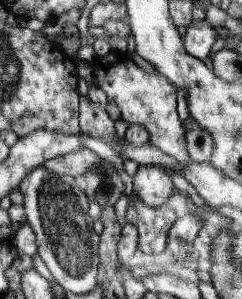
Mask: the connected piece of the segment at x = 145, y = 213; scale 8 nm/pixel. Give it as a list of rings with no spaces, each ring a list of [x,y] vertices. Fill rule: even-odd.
[[[134,198],[133,202],[128,205],[126,211],[126,223],[133,223],[133,225],[138,229],[138,249],[148,255],[160,254],[164,249],[166,249],[168,231],[173,226],[176,219],[176,214],[167,204],[152,208],[136,198]]]

